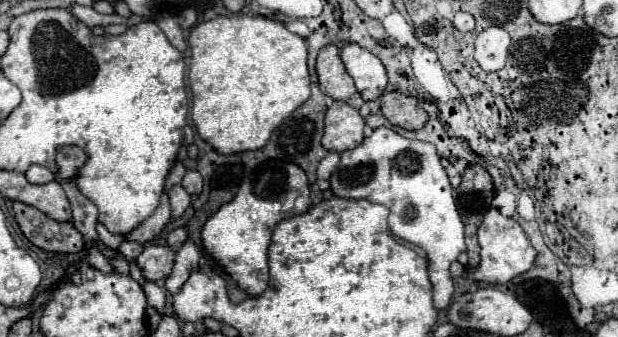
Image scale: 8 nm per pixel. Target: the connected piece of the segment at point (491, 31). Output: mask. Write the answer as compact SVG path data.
M488 27L476 37L474 45L476 45L474 59L478 61L478 65L484 71L500 71L508 57L510 35L506 35L502 27Z

